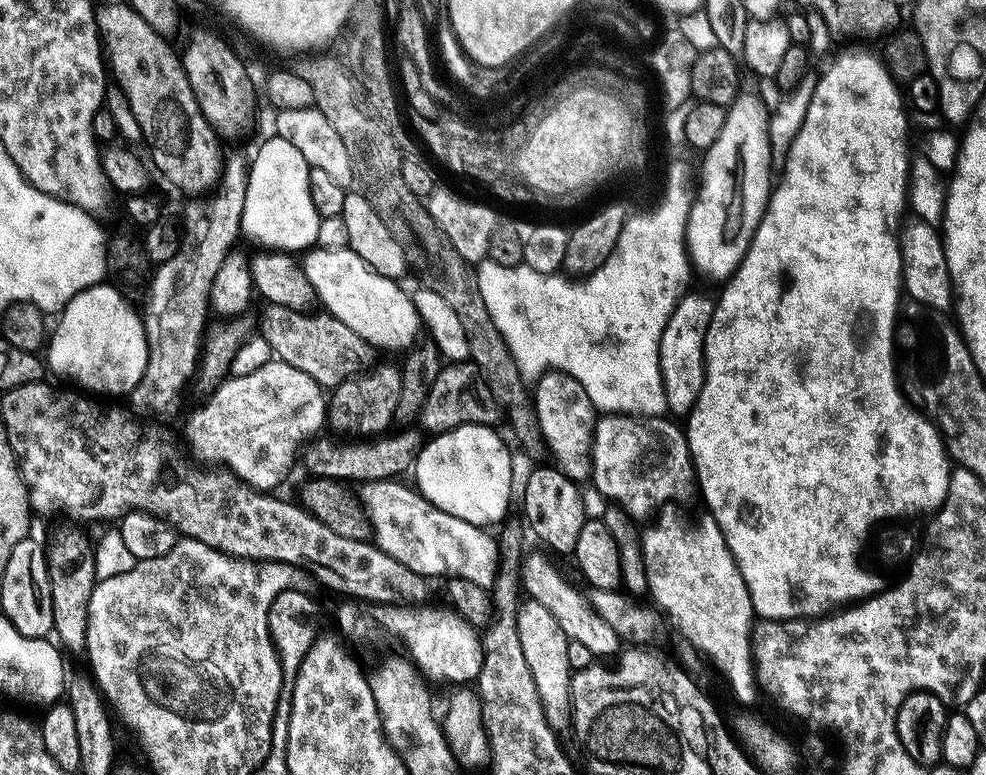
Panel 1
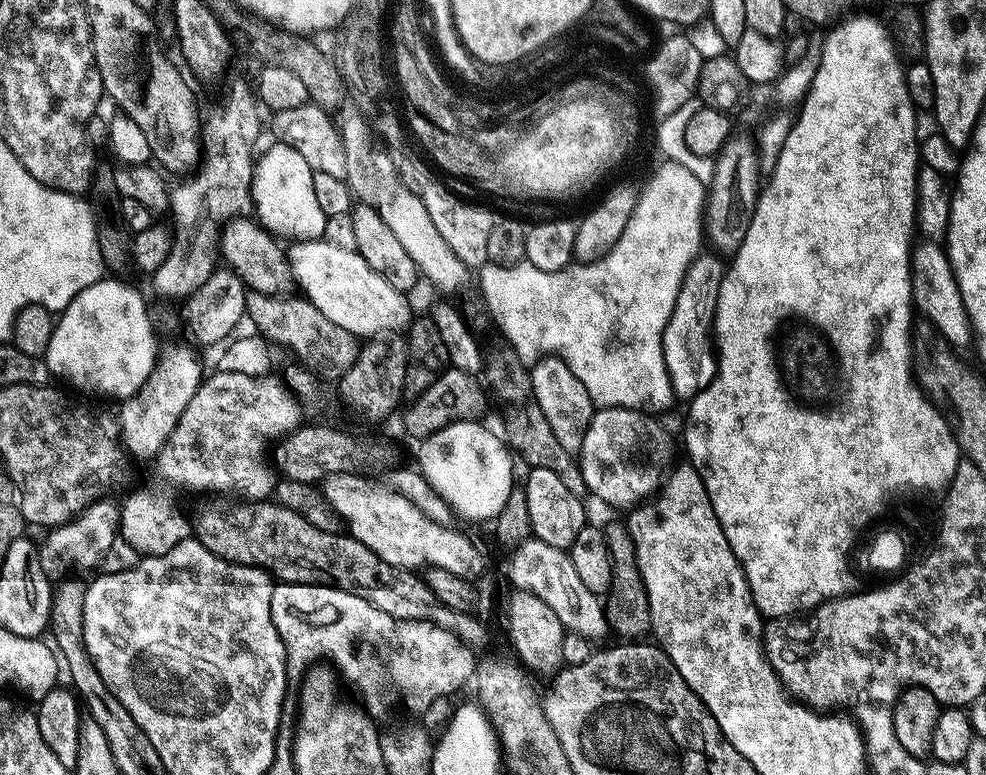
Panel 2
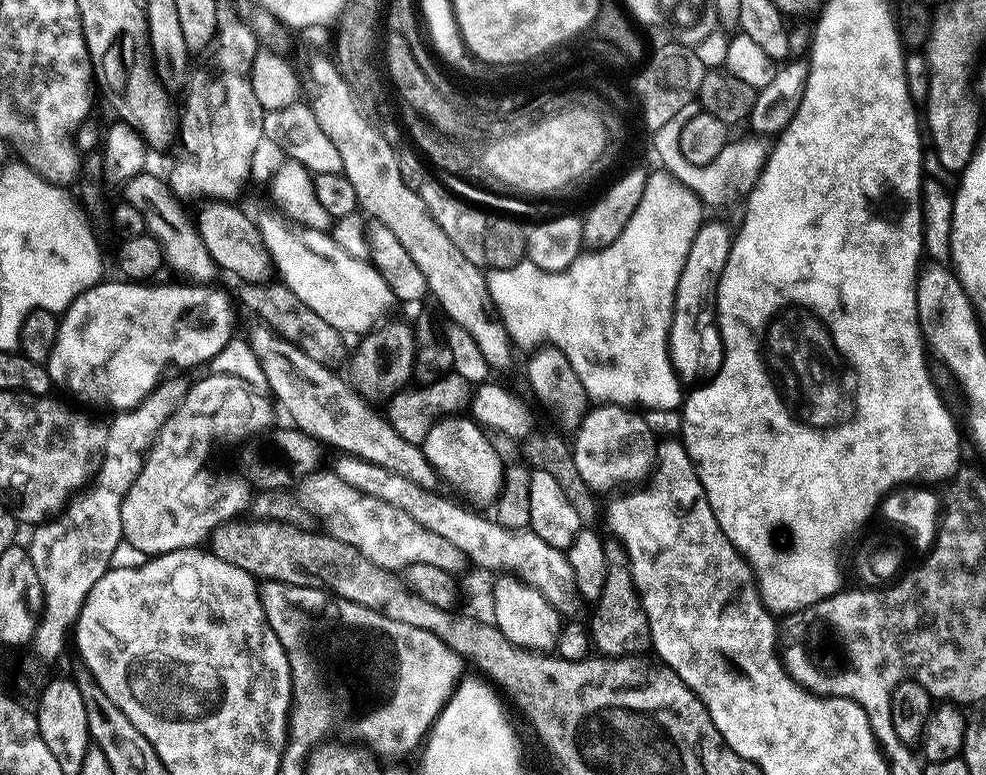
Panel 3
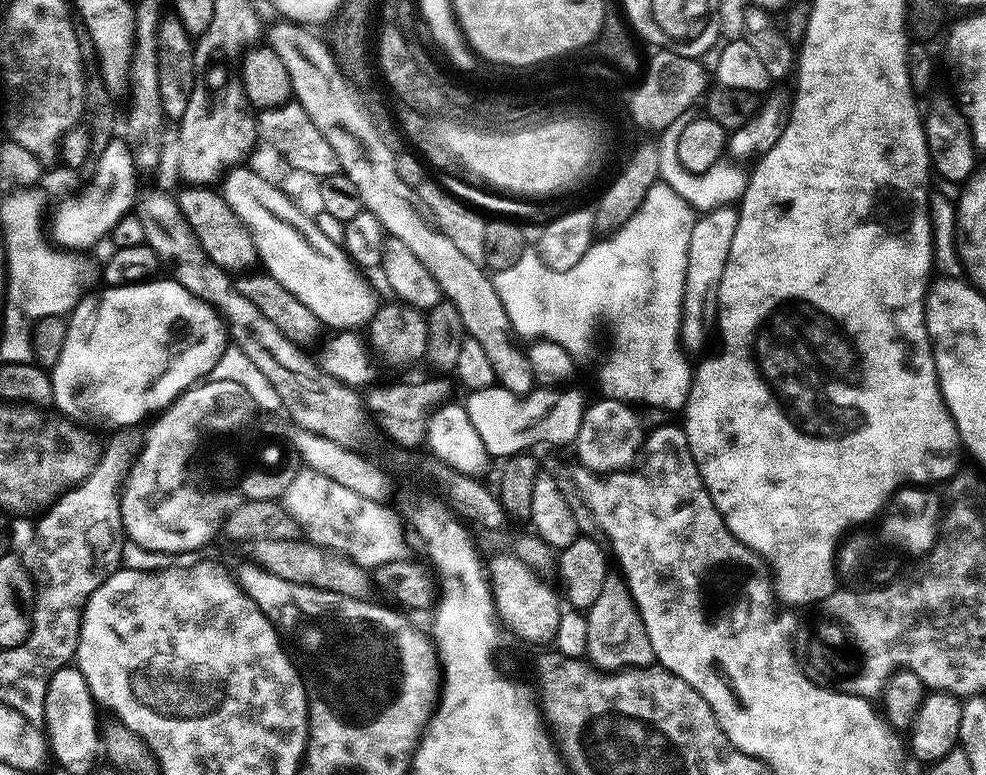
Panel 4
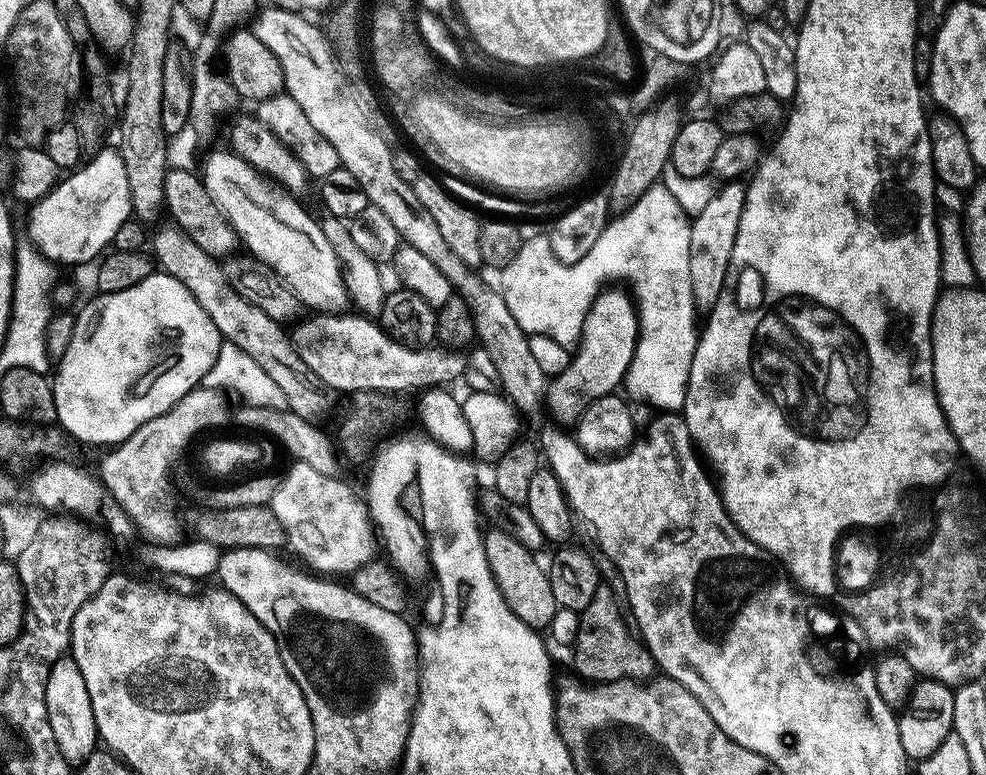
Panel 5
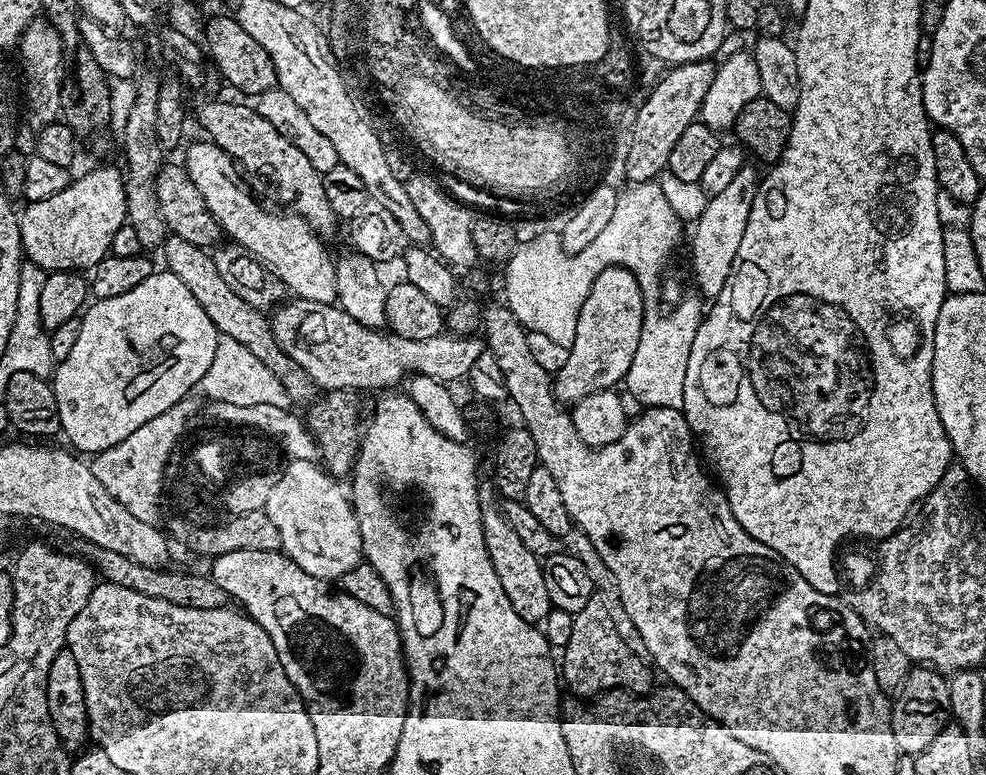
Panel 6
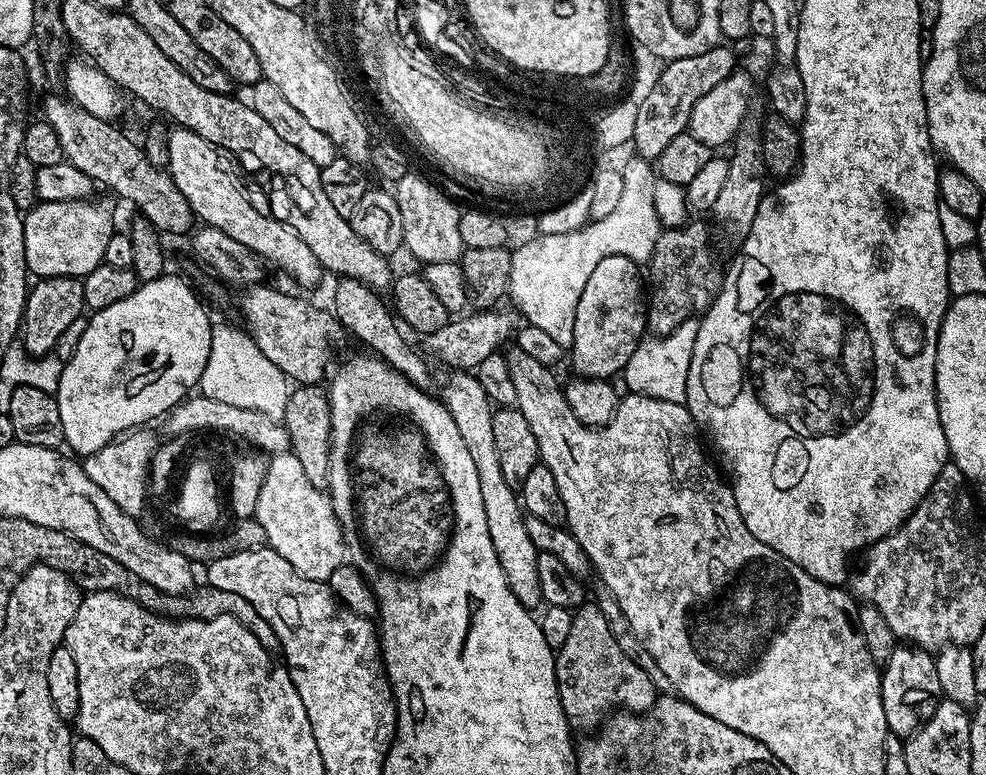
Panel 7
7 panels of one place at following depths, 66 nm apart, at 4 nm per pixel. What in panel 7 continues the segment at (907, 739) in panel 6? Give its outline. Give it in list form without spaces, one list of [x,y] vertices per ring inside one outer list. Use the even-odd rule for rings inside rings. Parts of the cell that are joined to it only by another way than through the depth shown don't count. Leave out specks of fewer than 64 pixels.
[[[897,646],[892,649],[880,680],[882,710],[886,710],[889,733],[901,738],[915,736],[931,720],[942,699],[936,656],[924,648]]]

